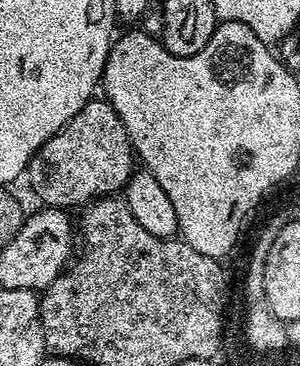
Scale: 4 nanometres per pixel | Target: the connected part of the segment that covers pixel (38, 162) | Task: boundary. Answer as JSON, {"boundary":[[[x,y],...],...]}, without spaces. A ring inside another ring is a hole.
{"boundary":[[[89,101],[59,133],[52,134],[29,162],[27,179],[46,207],[81,208],[94,198],[116,195],[135,172],[135,151],[123,120],[109,101],[97,101]]]}

